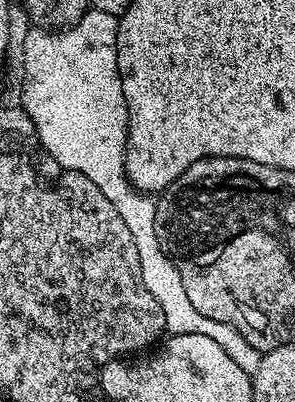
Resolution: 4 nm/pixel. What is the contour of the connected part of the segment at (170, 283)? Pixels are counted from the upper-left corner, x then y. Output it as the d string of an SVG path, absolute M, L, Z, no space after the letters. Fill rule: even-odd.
M29 73L29 77L21 77L21 91L23 92L21 106L33 121L38 146L42 150L44 147L43 151L51 156L53 161L57 161L63 171L76 171L89 177L89 181L93 181L93 185L97 185L97 189L101 189L101 193L105 193L105 197L113 201L117 213L121 213L121 221L125 221L129 233L133 233L133 241L137 245L137 257L141 257L141 277L145 277L145 285L149 288L149 293L157 297L157 305L161 305L161 313L165 313L167 331L171 335L197 333L205 337L213 337L213 341L217 341L217 345L221 345L221 349L225 349L225 353L229 353L229 357L233 357L233 361L237 361L241 369L253 373L257 369L261 353L253 349L253 345L249 345L249 341L245 341L245 337L241 337L237 329L221 321L201 317L201 313L193 309L193 301L189 301L189 296L185 293L185 285L181 285L181 273L175 267L174 259L164 253L157 241L156 200L150 194L131 186L131 180L128 179L127 171L123 168L127 152L127 98L123 92L119 73L93 73L93 79L83 79L71 85L69 83L67 85L31 85L31 73Z

